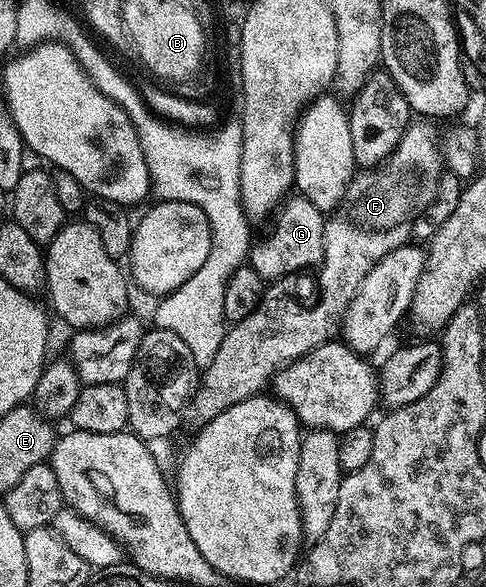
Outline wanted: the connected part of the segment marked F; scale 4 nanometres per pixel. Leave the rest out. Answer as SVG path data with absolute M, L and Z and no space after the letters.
M414 121L414 122L411 122L410 128L408 128L406 130L406 132L404 133L404 137L400 137L400 141L396 145L396 149L394 150L394 152L392 154L390 154L389 157L387 157L387 159L385 159L383 163L378 163L374 167L361 168L361 170L359 170L357 173L355 173L354 176L352 176L351 179L350 179L350 184L348 185L348 189L346 190L346 197L345 197L345 199L343 199L342 204L340 204L339 207L334 208L332 213L326 215L326 224L324 225L324 253L322 254L321 264L317 268L317 271L316 271L316 274L318 274L318 303L312 304L311 307L301 307L301 305L298 304L298 303L290 303L290 304L287 305L287 307L277 307L277 305L274 304L274 303L269 303L269 301L263 301L263 302L258 304L258 307L255 308L254 312L252 312L251 315L249 315L248 317L244 317L244 321L240 321L239 323L233 324L233 326L231 326L229 328L229 330L227 330L226 336L224 337L224 341L220 345L220 349L216 353L216 357L212 361L212 365L208 365L201 372L200 382L199 382L199 384L198 384L196 390L195 390L195 393L194 393L194 398L192 400L192 411L193 411L193 407L194 407L194 415L195 415L196 418L198 418L198 421L205 421L207 419L215 419L216 417L220 417L220 413L224 413L224 409L232 409L232 405L240 405L240 401L244 401L248 397L252 397L253 395L259 394L259 392L261 392L263 390L263 388L265 388L265 387L262 387L262 386L264 386L265 383L266 383L266 386L267 386L267 384L269 384L271 382L271 380L273 380L274 376L277 375L279 371L283 371L283 369L285 369L285 367L289 366L290 363L295 363L297 361L297 359L299 359L300 357L304 357L312 349L316 349L320 345L324 345L325 343L331 342L331 340L333 340L335 338L335 336L337 336L339 334L339 331L340 331L340 328L341 328L341 325L342 325L342 319L344 318L344 316L346 316L346 310L348 309L348 305L352 301L352 297L356 297L356 293L360 289L360 285L364 281L364 277L368 277L368 273L371 271L371 269L373 269L373 267L375 267L375 265L377 265L377 263L379 263L381 261L381 259L383 259L384 257L388 257L388 253L392 253L392 249L400 249L401 247L407 246L407 244L409 244L411 242L410 234L412 234L413 231L414 231L414 222L416 222L417 219L421 217L421 215L422 215L422 218L423 218L423 216L425 216L427 214L427 212L429 212L430 207L434 203L435 199L438 198L438 186L440 185L440 183L442 181L442 177L443 177L443 174L444 174L444 151L443 151L443 148L440 146L440 141L439 141L439 145L438 145L438 135L437 135L436 132L434 132L433 126L435 127L435 124L433 122L430 122L430 121Z

